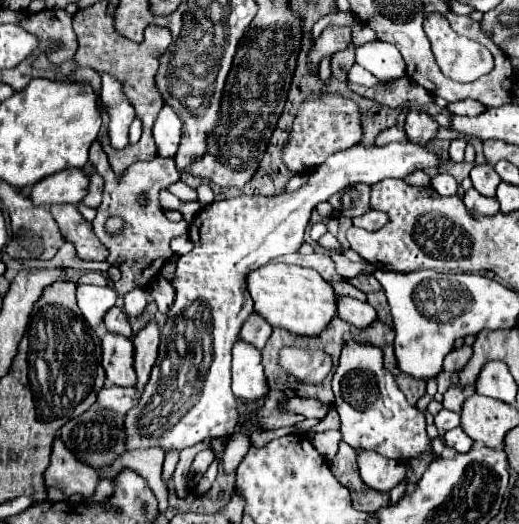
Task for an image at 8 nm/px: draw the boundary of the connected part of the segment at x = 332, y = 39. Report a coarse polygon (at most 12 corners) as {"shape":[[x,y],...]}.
{"shape":[[327,28],[311,48],[309,68],[351,46],[351,28]]}

